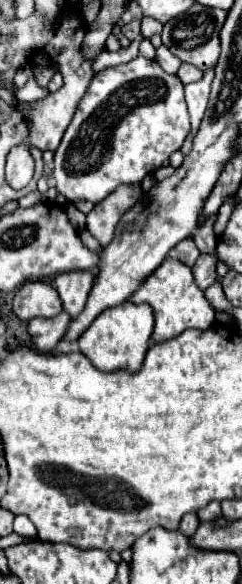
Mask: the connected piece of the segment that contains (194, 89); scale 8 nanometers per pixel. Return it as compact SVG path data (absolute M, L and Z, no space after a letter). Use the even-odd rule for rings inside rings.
M215 66L208 68L203 75L203 78L194 83L185 85L185 100L188 107L188 112L191 122L191 131L186 138L180 151L185 156L189 154L192 148L192 140L196 135L199 126L201 124L202 118L207 109L211 83L215 75Z

